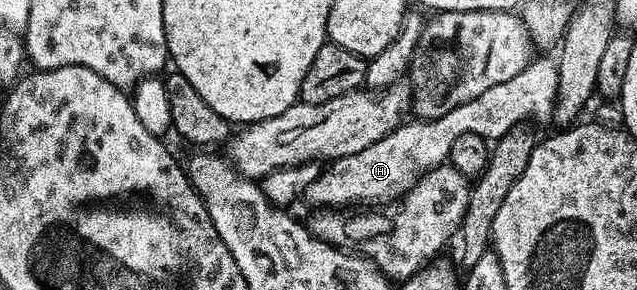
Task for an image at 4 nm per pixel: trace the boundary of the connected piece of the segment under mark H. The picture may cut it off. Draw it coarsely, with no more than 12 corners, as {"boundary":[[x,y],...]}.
{"boundary":[[558,63],[519,76],[438,118],[402,121],[371,148],[332,159],[313,208],[391,202],[451,144],[548,123]]}

